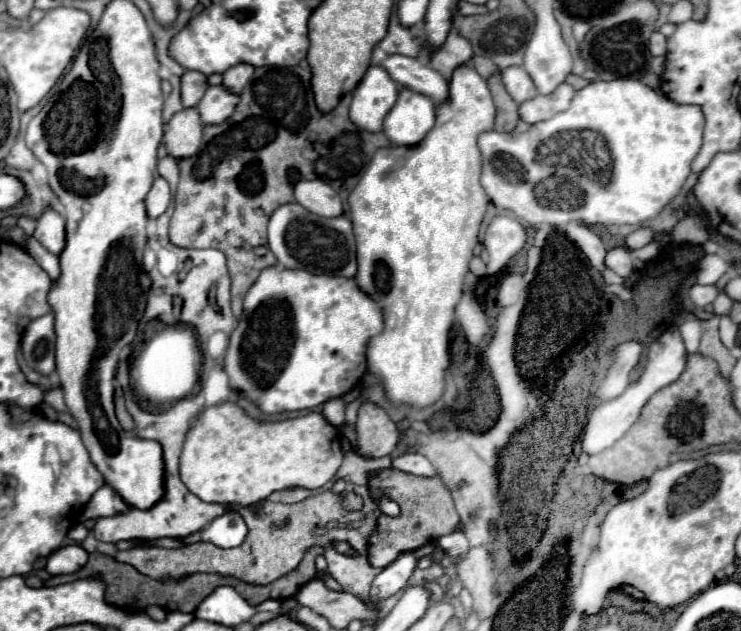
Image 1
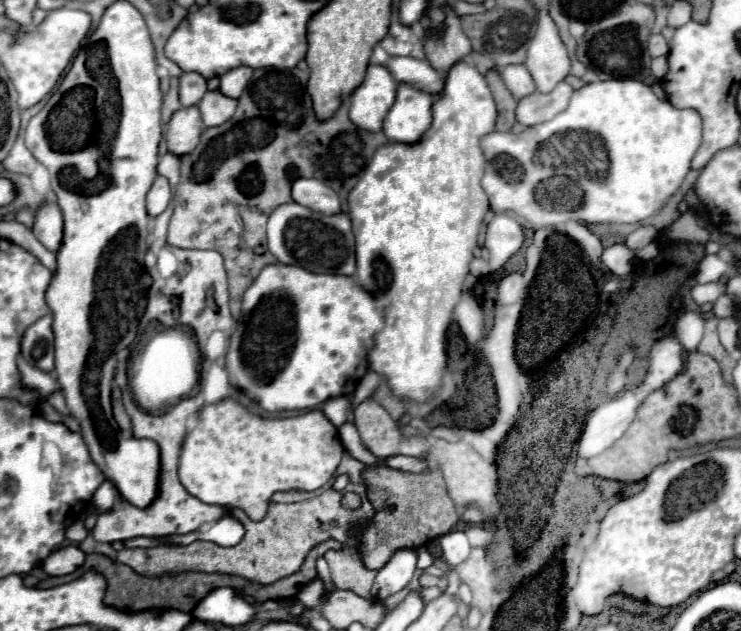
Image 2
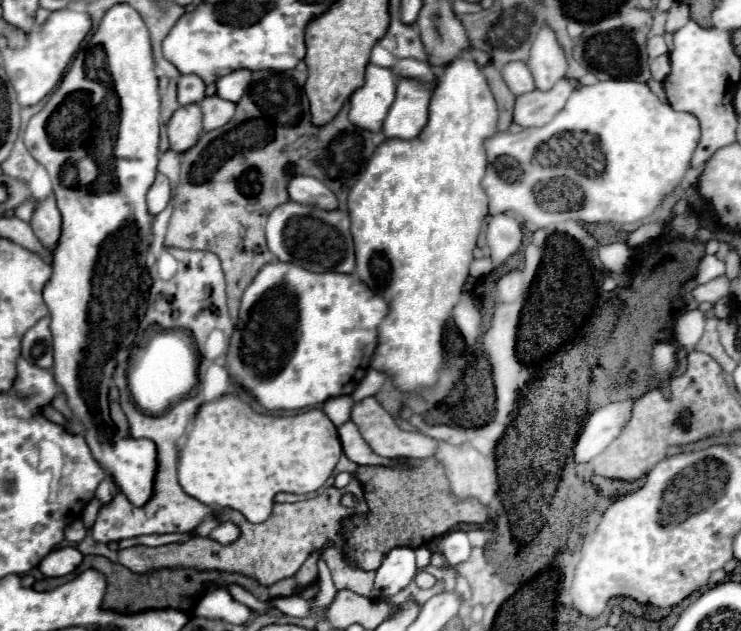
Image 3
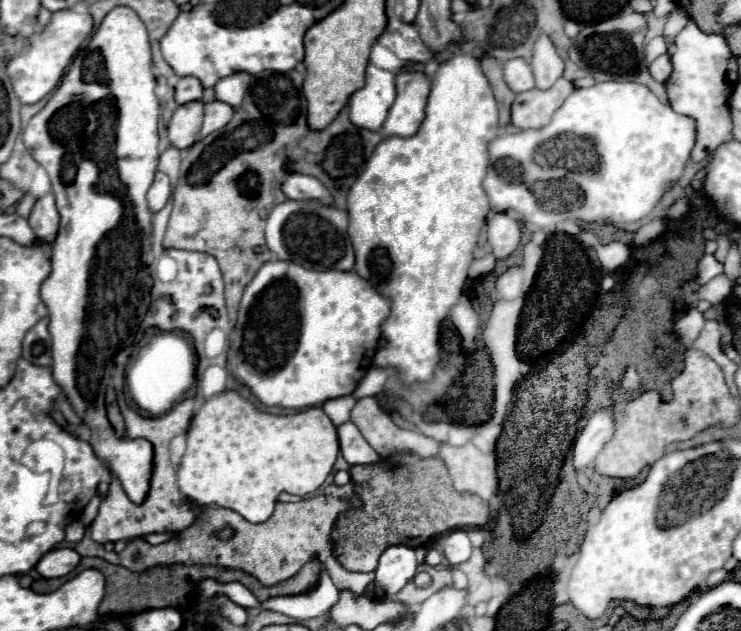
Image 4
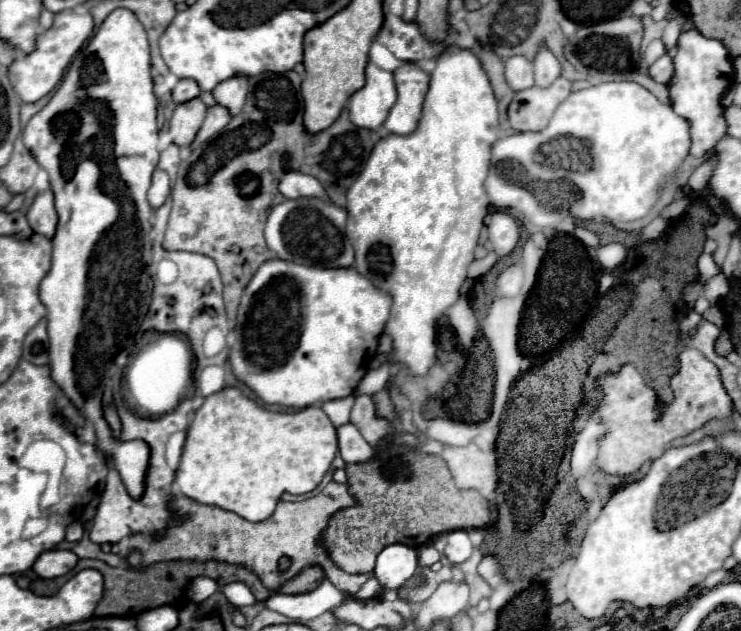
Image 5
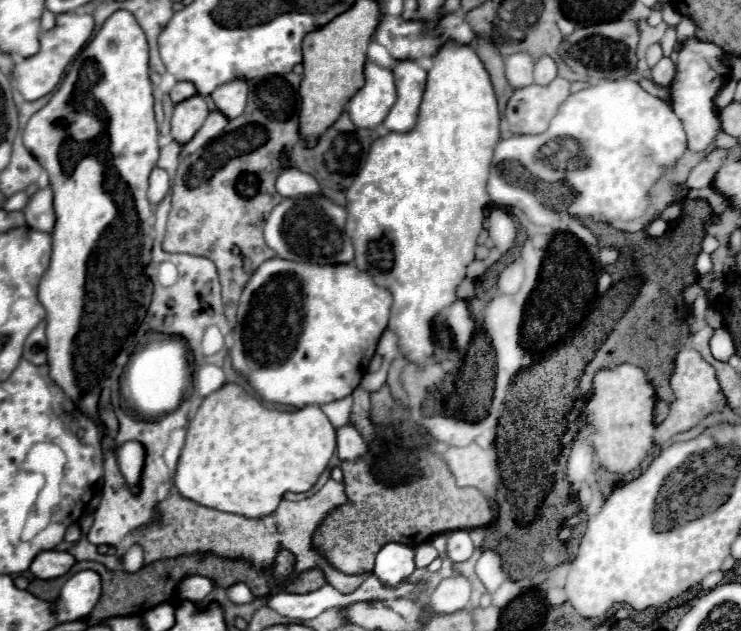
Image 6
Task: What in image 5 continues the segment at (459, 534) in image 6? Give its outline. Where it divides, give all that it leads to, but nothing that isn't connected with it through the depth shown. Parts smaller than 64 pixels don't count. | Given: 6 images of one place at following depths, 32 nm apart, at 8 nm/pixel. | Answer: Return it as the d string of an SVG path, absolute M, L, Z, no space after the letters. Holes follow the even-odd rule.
M454 530L454 532L448 534L446 548L444 548L444 556L452 564L466 562L472 556L472 542L470 542L466 530Z

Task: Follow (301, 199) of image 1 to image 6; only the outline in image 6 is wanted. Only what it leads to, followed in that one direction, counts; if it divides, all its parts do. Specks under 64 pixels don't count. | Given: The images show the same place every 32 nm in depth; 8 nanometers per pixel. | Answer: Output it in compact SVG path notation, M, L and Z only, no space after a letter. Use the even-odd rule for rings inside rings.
M286 168L280 172L276 180L276 190L282 196L312 196L312 194L322 194L320 184L316 182L314 176L300 172L296 168Z

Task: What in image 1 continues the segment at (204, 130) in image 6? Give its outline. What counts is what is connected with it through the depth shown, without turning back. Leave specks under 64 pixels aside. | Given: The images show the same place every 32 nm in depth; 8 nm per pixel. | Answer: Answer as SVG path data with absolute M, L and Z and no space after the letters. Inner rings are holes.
M222 84L210 86L198 104L202 122L204 124L222 124L224 120L228 120L232 116L238 100L240 100L240 96L236 96L234 92L228 92L228 88L224 88Z

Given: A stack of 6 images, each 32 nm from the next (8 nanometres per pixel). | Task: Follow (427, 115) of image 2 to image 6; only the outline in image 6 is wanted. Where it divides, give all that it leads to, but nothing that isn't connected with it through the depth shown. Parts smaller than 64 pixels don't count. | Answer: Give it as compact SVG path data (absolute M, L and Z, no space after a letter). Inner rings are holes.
M404 60L392 72L396 78L398 98L384 120L384 128L404 134L416 126L420 102L426 90L426 70L412 60Z

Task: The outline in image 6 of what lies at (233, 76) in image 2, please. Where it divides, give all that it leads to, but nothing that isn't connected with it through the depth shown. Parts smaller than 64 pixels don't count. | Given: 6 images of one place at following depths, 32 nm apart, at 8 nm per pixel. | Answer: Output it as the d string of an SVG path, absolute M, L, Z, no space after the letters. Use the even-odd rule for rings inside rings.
M232 80L228 84L220 84L220 88L212 92L212 98L218 110L222 110L228 118L236 118L244 110L248 94L249 85L246 80Z

